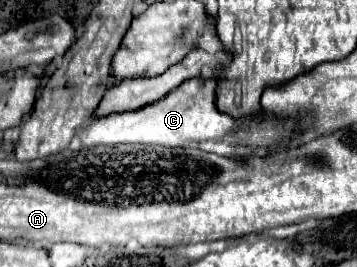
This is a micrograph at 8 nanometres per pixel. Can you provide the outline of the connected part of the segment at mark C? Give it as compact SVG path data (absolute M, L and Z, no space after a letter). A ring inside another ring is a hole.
M198 78L186 80L166 98L148 104L136 112L110 114L100 120L92 120L86 130L78 132L86 148L92 146L116 146L116 144L156 144L156 146L184 146L186 142L222 140L228 132L236 128L236 122L228 114L216 110L216 80L206 80L200 86Z

